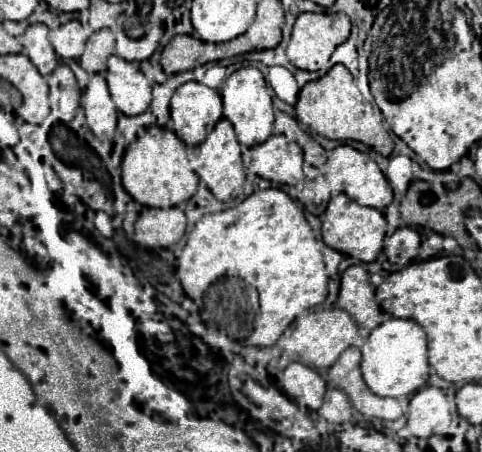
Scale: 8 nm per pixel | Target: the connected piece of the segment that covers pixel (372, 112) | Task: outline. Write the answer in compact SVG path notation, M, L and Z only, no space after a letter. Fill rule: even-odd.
M334 65L322 79L308 83L300 93L296 113L302 123L306 123L312 131L316 131L322 137L336 141L340 139L360 141L368 147L374 147L382 157L390 157L392 153L394 141L382 125L383 115L374 109L372 103L364 101L358 89L358 81L350 75L350 71L344 65Z

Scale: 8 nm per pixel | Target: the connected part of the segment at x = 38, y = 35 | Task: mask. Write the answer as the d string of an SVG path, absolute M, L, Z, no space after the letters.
M44 23L28 25L24 35L24 53L38 67L44 79L48 79L52 71L58 67L58 57L56 57L56 51L52 49L48 27Z

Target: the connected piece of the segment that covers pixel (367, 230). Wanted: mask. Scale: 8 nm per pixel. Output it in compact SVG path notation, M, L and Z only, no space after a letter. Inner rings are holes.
M334 195L326 209L326 217L322 223L322 237L328 247L352 255L364 263L370 263L378 257L382 249L386 237L386 217L380 209L356 205L356 201L348 199L346 195Z

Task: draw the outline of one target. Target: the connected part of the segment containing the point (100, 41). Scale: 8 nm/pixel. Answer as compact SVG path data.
M100 29L100 31L94 31L88 39L88 45L86 45L86 51L84 55L80 57L80 63L82 63L82 69L86 73L102 73L106 71L106 59L114 53L114 37L112 37L112 31L110 29Z

